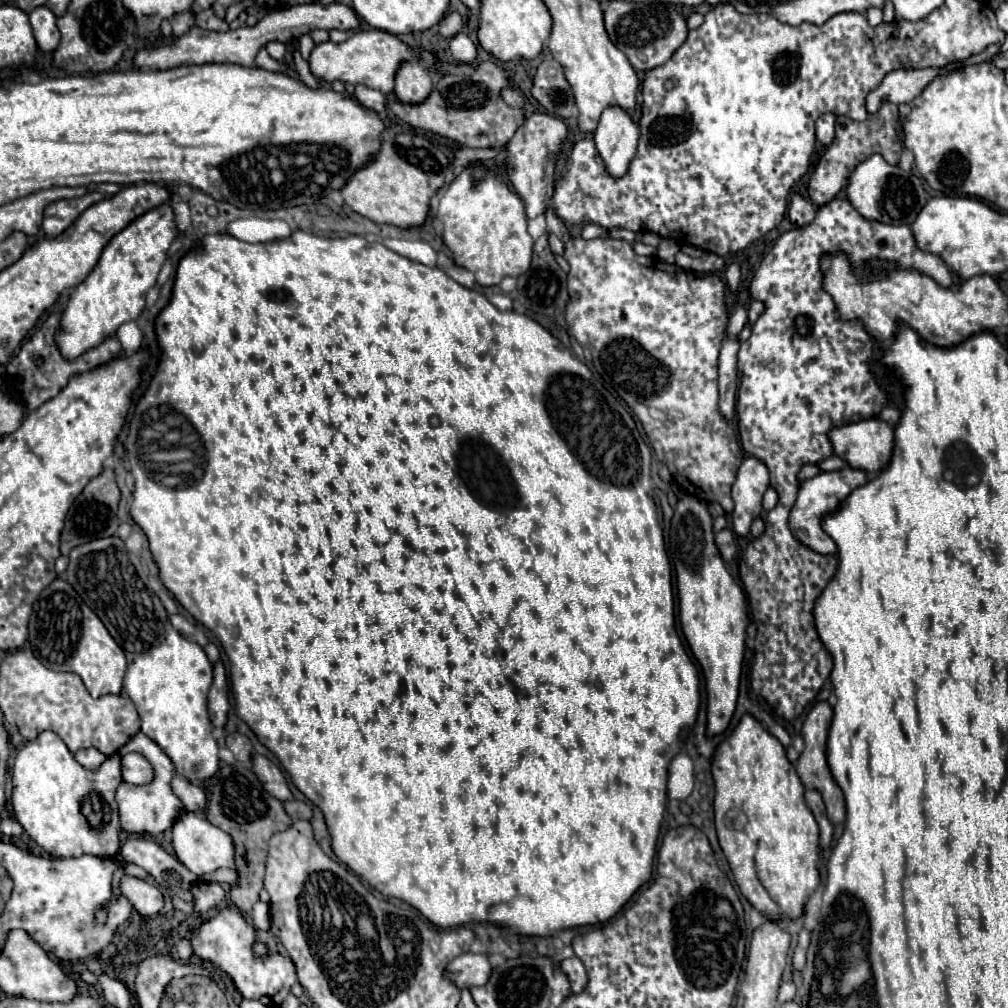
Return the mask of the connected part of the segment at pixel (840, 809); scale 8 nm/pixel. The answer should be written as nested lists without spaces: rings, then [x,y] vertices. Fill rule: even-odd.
[[[827,700],[817,702],[811,708],[811,712],[807,714],[807,718],[803,722],[803,728],[801,728],[801,736],[805,740],[805,750],[801,752],[795,768],[797,768],[799,778],[803,780],[803,784],[807,788],[815,788],[823,794],[823,802],[825,802],[825,808],[827,808],[827,816],[831,816],[831,822],[841,824],[845,820],[845,796],[843,796],[843,790],[839,788],[839,784],[835,782],[835,778],[829,770],[829,764],[827,764],[827,736],[829,736],[831,718],[833,718],[833,708]]]

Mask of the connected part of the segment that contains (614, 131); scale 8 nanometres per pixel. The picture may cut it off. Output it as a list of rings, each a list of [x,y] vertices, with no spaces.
[[[607,106],[593,132],[593,140],[611,176],[623,176],[637,152],[639,126],[621,106]]]

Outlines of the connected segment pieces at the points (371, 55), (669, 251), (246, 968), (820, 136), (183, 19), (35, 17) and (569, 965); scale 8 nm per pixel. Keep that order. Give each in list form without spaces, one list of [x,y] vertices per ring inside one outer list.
[[[367,30],[367,32],[355,32],[351,38],[339,44],[331,40],[323,44],[315,44],[309,56],[309,68],[317,80],[327,80],[327,82],[339,80],[343,84],[353,84],[353,86],[363,84],[367,88],[381,90],[387,96],[393,92],[393,76],[403,60],[417,62],[419,58],[397,36],[383,30]]]
[[[665,238],[665,240],[661,240],[661,244],[659,244],[659,248],[657,248],[657,256],[659,256],[663,262],[673,264],[677,250],[679,250],[679,244],[677,244],[675,240],[671,240],[671,238]]]
[[[229,906],[229,908],[221,910],[217,916],[213,916],[211,920],[203,922],[199,926],[199,930],[195,932],[195,936],[191,938],[195,954],[201,960],[211,960],[221,970],[225,970],[233,978],[233,982],[235,982],[237,990],[243,994],[243,998],[251,998],[251,1000],[269,998],[271,1006],[279,1006],[289,996],[291,986],[297,982],[295,966],[289,956],[283,956],[277,952],[271,952],[265,958],[265,962],[255,960],[251,956],[253,940],[255,940],[253,926],[243,918],[243,914],[235,906]]]
[[[823,114],[823,116],[817,120],[815,128],[817,128],[817,140],[819,140],[821,144],[829,146],[831,140],[833,140],[833,136],[835,136],[835,114]]]
[[[183,12],[171,18],[171,26],[173,26],[173,34],[177,38],[181,38],[187,30],[191,30],[195,26],[195,16],[191,12]]]
[[[35,8],[29,14],[29,22],[37,40],[39,50],[53,52],[59,44],[59,30],[55,26],[55,14],[49,8]]]
[[[579,958],[563,960],[563,962],[561,962],[561,968],[563,968],[563,972],[569,976],[569,980],[571,980],[571,992],[573,992],[573,994],[583,992],[583,988],[587,986],[587,972],[585,972],[581,960],[579,960]]]

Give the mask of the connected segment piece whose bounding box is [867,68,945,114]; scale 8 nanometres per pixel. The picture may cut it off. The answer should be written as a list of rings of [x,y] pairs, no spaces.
[[[925,68],[925,70],[893,70],[889,72],[883,82],[867,94],[867,112],[875,114],[883,102],[911,102],[935,76],[945,74],[939,68]]]

